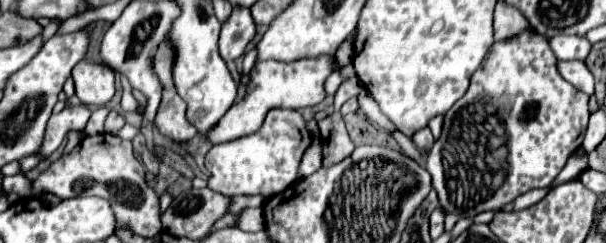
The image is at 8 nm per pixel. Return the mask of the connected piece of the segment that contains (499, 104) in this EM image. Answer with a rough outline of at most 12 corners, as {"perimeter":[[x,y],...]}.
{"perimeter":[[539,34],[491,46],[427,170],[475,218],[549,186],[589,96]]}

